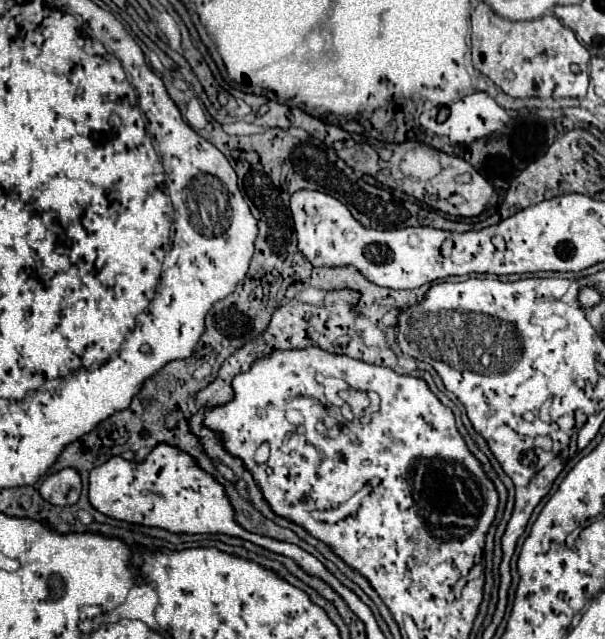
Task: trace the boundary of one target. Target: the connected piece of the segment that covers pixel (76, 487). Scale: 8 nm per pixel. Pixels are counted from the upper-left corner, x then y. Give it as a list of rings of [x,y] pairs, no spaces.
[[[63,469],[49,475],[39,491],[51,505],[75,505],[81,495],[81,477],[75,469]]]

